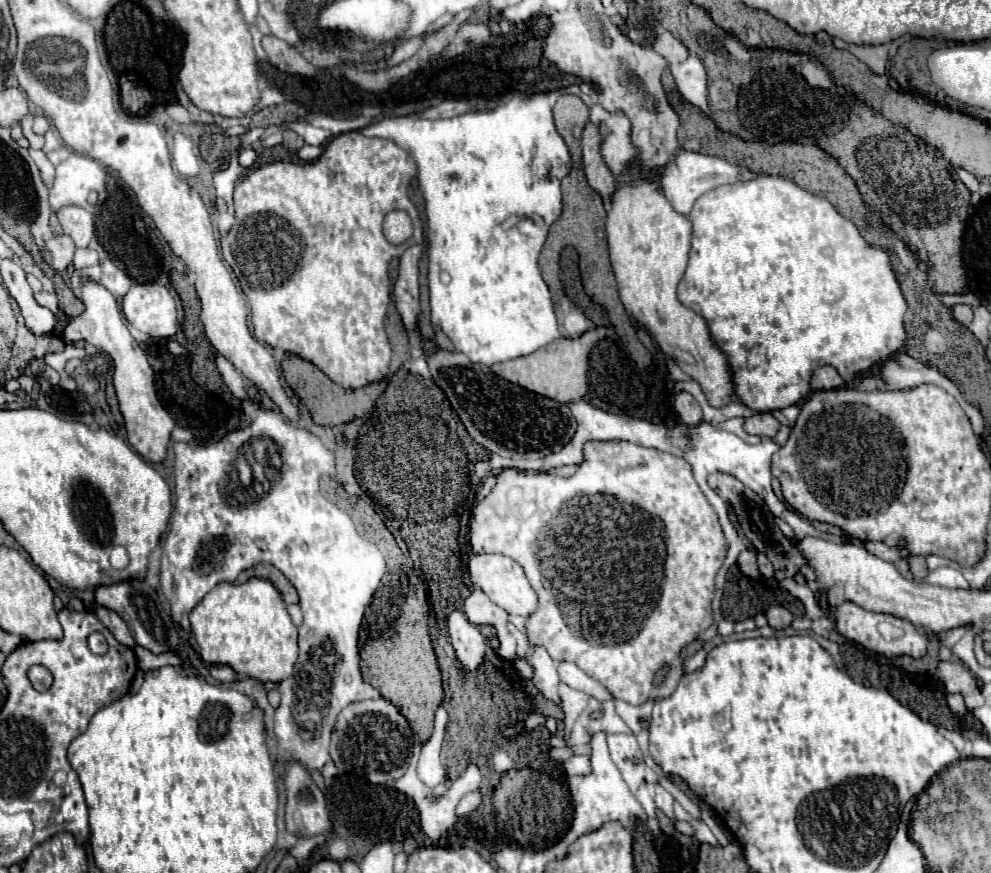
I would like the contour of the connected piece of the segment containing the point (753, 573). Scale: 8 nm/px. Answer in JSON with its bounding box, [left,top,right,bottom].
[737,549,757,579]

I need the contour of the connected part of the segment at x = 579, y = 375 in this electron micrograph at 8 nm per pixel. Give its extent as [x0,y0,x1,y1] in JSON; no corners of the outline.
[491,331,599,403]

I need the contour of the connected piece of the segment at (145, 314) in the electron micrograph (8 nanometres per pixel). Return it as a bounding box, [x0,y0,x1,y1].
[123,283,183,339]

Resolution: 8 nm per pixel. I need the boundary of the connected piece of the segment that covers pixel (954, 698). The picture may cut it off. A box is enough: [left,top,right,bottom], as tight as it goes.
[947,693,967,717]

